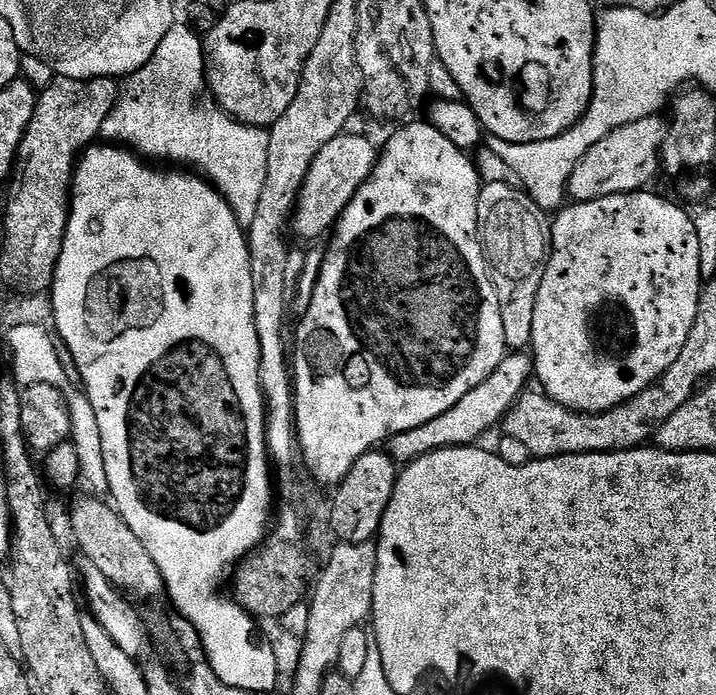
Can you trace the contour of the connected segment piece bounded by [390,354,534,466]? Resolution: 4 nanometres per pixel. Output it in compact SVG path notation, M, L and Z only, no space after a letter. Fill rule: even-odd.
M524 354L508 355L512 356L504 356L484 381L469 387L461 395L460 401L454 406L450 406L450 410L446 410L446 414L438 414L438 418L434 418L422 426L414 426L414 430L406 430L402 434L392 437L390 441L391 459L397 465L407 466L419 456L425 456L443 448L475 445L479 441L476 440L479 436L486 435L496 423L497 427L511 413L516 401L529 387L528 376L530 380L534 372L533 361L527 355L525 355L526 357L522 356Z

